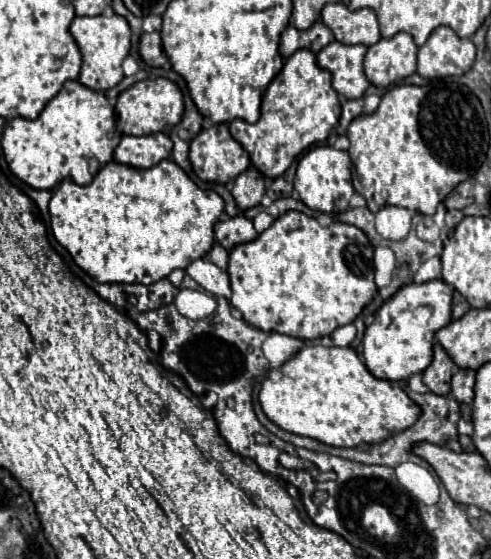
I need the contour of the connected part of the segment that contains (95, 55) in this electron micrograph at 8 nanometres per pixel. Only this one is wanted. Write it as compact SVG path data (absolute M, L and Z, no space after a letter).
M92 16L92 18L74 18L70 24L70 34L74 36L80 54L82 54L82 70L78 76L78 82L84 84L86 88L92 88L96 92L106 92L114 88L122 78L122 60L128 56L130 50L130 26L128 22L118 16Z

